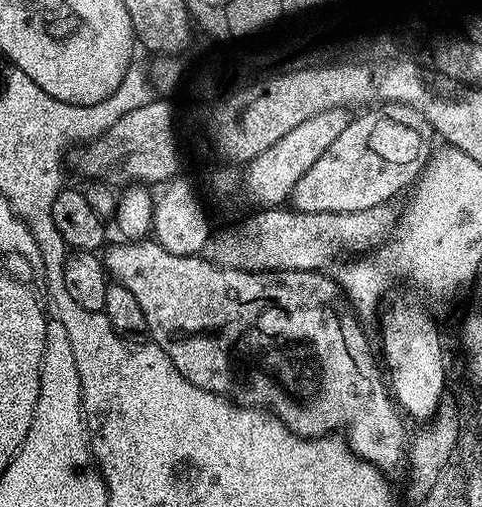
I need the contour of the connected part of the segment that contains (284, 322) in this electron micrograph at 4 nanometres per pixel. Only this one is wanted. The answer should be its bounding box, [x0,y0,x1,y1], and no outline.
[103,239,407,471]

